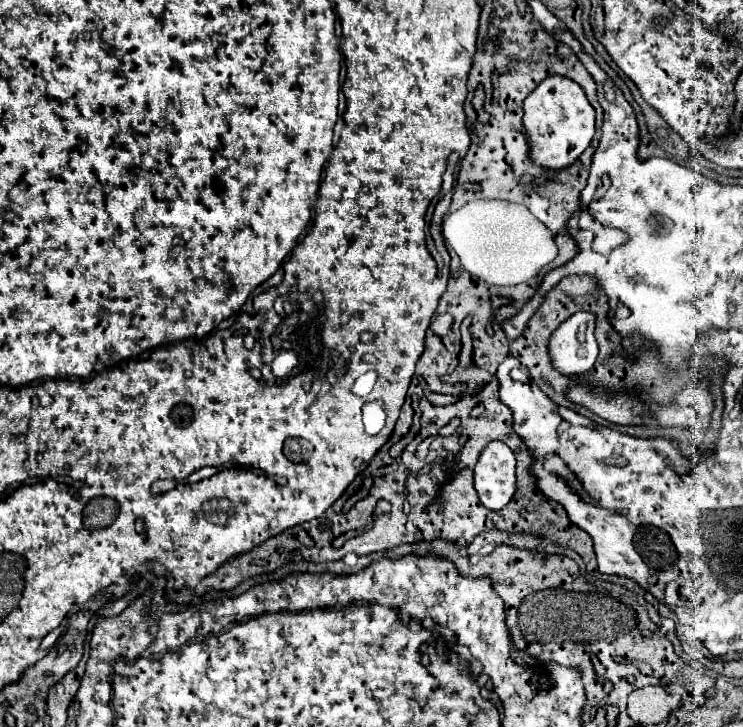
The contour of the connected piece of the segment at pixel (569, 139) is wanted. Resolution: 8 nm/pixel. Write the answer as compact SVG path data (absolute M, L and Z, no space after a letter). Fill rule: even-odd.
M548 76L524 100L524 128L532 146L532 160L550 170L570 166L594 138L594 108L584 90L564 76Z

